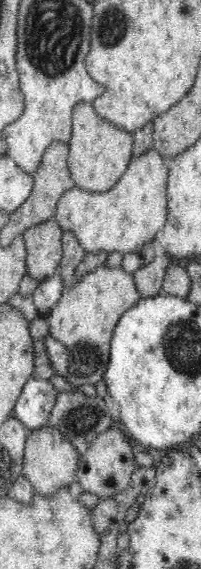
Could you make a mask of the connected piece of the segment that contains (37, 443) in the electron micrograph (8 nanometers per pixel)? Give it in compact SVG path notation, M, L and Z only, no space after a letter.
M46 423L41 428L28 432L23 456L23 475L31 483L36 494L49 496L77 479L76 470L80 454L72 445L72 441L61 434L60 428L53 425Z

